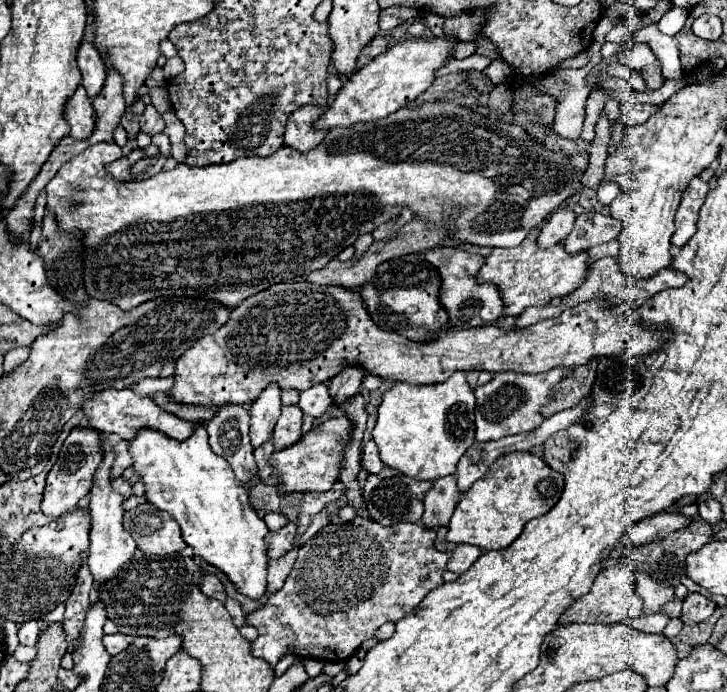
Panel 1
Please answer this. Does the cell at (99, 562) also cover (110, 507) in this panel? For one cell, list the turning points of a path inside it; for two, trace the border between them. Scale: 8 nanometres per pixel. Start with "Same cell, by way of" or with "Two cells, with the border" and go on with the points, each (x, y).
Same cell, by way of (109, 557)

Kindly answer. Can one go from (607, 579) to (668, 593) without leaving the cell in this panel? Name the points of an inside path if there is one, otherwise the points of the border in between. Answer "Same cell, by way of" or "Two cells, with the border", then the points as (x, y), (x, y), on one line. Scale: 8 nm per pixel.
Two cells, with the border (635, 569), (635, 575), (637, 578), (637, 593), (642, 597), (643, 600), (643, 615)

